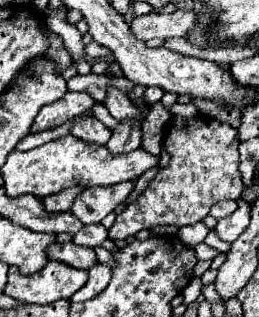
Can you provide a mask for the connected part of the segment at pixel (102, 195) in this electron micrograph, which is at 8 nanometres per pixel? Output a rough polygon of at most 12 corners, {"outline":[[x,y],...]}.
{"outline":[[132,181],[82,191],[70,211],[84,225],[100,223],[128,199]]}

